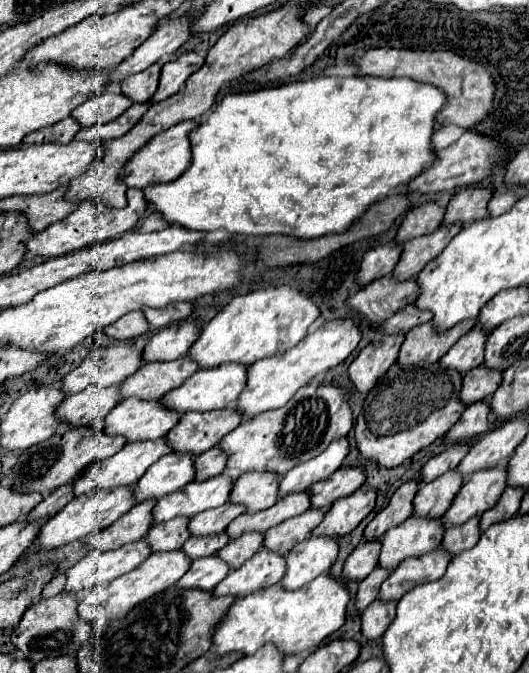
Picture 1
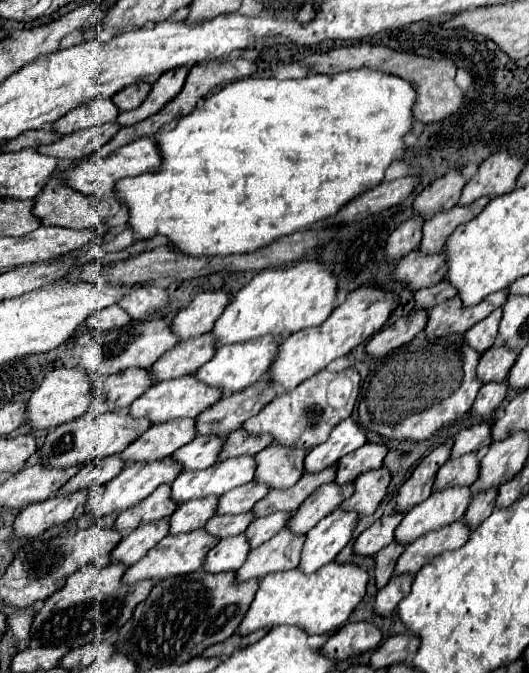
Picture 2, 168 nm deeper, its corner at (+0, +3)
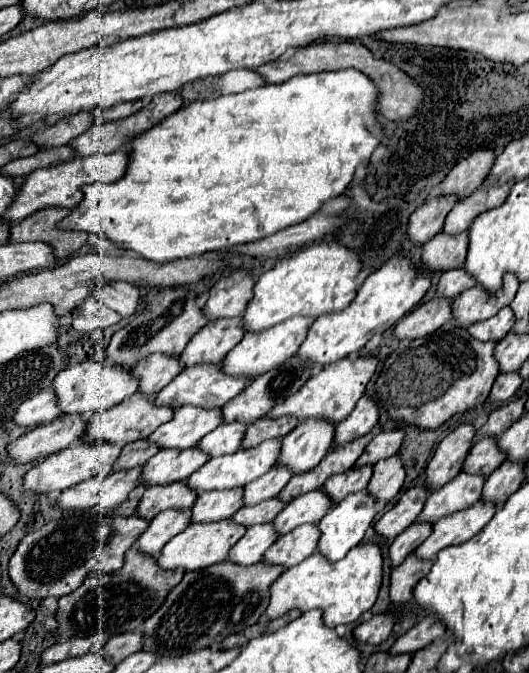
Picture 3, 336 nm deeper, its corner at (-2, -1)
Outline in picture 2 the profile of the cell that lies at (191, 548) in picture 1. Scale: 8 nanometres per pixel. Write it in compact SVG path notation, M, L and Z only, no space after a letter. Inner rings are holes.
M242 513L242 515L224 515L224 517L212 517L208 523L206 523L206 531L218 539L224 539L224 537L232 537L232 535L238 535L238 533L244 533L246 527L250 525L252 521L252 513Z

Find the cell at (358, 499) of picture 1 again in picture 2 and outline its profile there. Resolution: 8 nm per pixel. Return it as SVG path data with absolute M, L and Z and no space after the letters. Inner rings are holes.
M386 467L362 473L354 481L354 495L346 499L340 507L344 511L356 511L358 515L372 515L380 501L386 495L386 487L390 483L390 473Z

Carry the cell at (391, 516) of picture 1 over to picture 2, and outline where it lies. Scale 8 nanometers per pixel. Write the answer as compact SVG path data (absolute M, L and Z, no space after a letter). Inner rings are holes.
M440 445L436 447L430 455L426 455L416 469L412 471L412 475L404 481L404 485L398 489L396 495L396 503L394 503L394 513L406 513L410 511L414 505L422 503L424 499L428 499L432 495L432 483L434 483L434 475L436 471L448 461L450 457L450 445Z

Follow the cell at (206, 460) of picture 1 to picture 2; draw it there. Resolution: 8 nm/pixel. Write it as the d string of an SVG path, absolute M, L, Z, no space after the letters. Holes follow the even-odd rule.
M236 429L226 437L218 461L226 461L228 457L240 457L240 455L256 455L270 443L272 443L270 435L248 435L244 429Z

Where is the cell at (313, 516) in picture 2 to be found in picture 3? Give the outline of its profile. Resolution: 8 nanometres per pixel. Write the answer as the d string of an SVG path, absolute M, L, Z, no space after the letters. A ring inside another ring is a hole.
M374 465L354 467L354 469L348 469L344 473L338 473L338 475L330 477L330 479L326 479L326 483L324 483L326 493L334 499L334 503L338 503L346 495L366 489L368 483L370 483L370 477L372 477L372 467Z

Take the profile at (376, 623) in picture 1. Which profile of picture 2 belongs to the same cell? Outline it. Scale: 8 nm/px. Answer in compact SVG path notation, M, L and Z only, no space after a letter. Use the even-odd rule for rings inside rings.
M398 575L388 581L384 589L376 593L376 603L374 603L374 613L378 617L388 617L396 609L396 605L410 593L412 577L410 575Z

